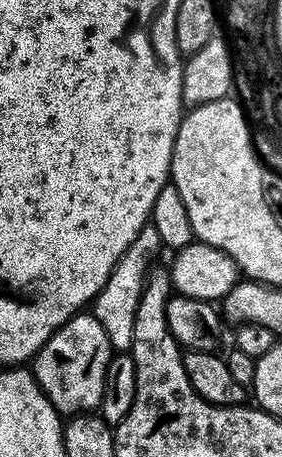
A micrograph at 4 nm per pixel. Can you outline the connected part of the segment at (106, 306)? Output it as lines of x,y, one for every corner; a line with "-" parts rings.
150,223
143,225
133,241
120,259
123,265
116,265
115,279
107,281
93,302
93,312
98,322
105,327
111,348
114,352
130,352
133,340
133,323
136,321
136,311
143,293
143,283
146,280
147,270
152,264
151,259
162,248
162,241
157,229

